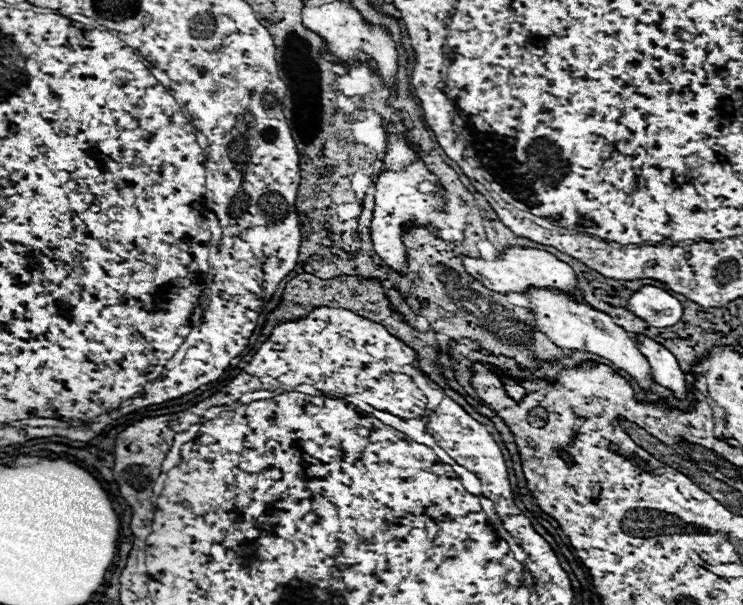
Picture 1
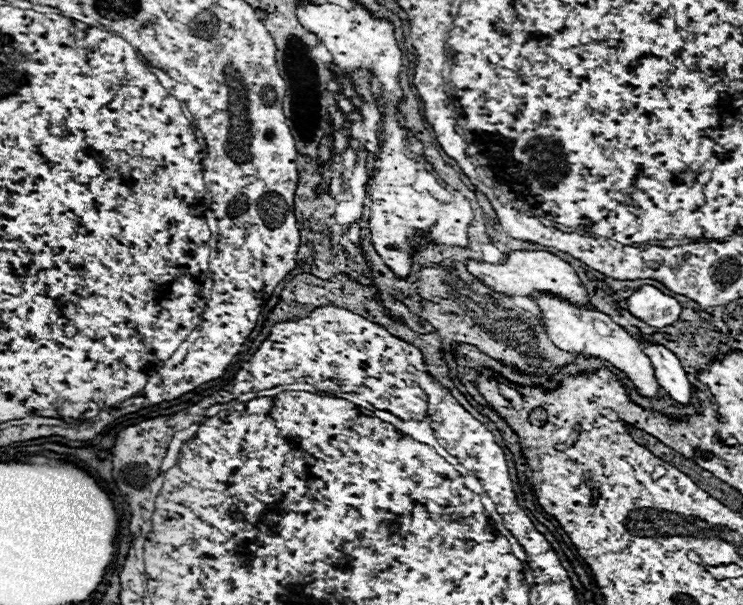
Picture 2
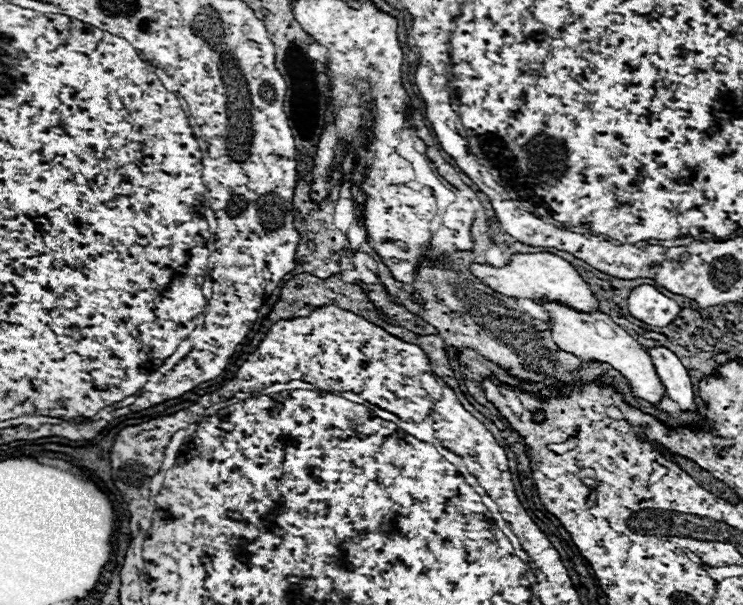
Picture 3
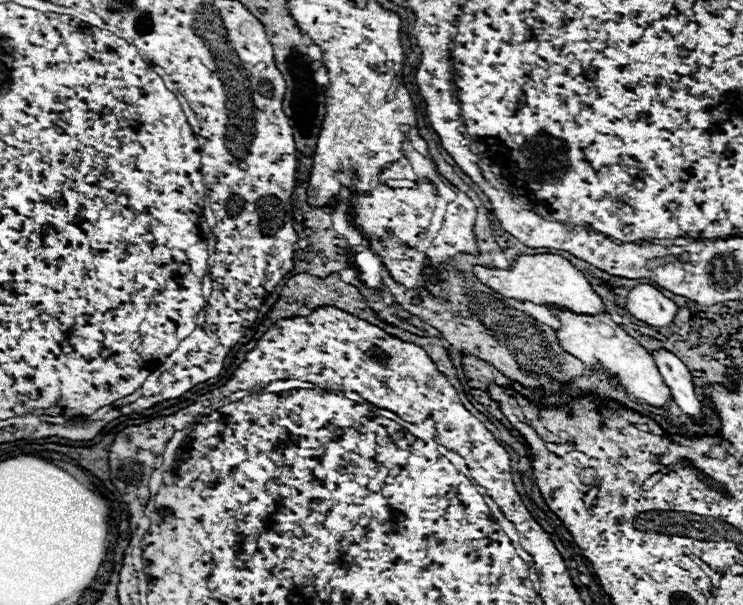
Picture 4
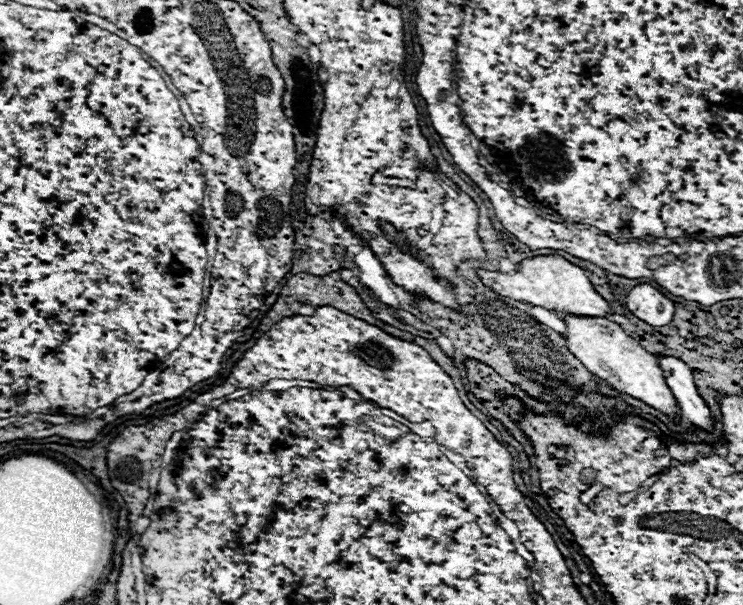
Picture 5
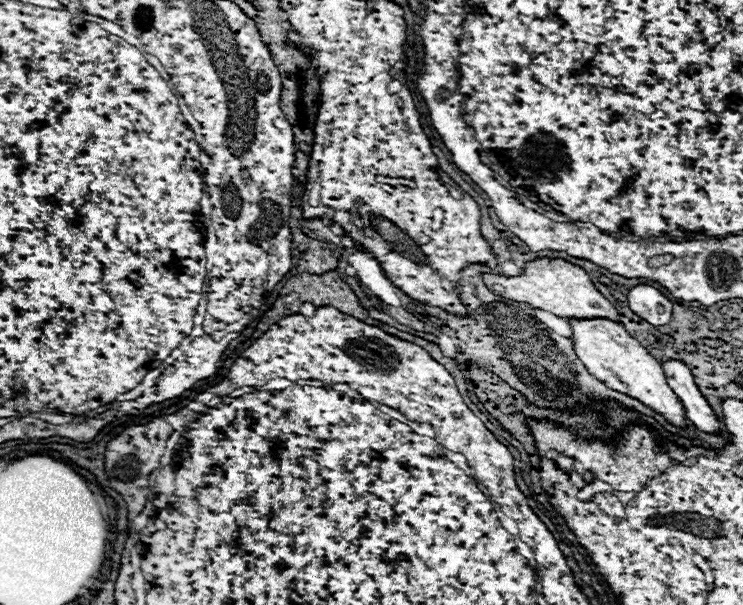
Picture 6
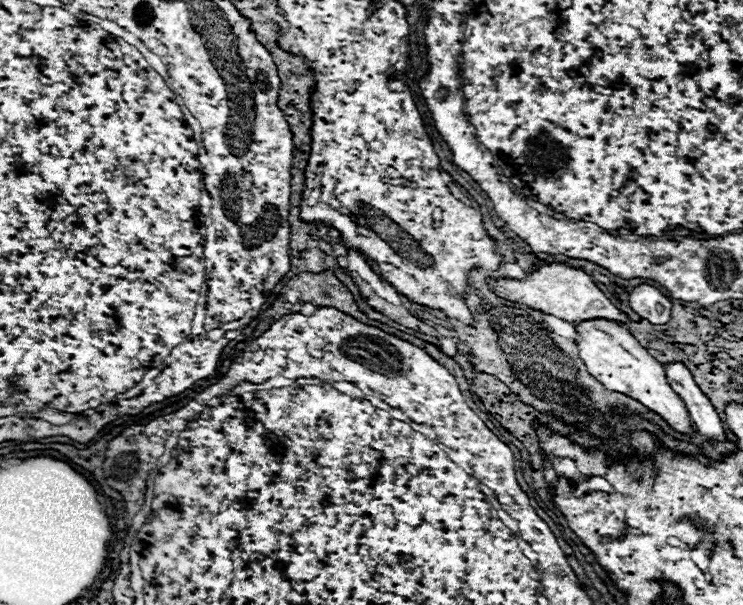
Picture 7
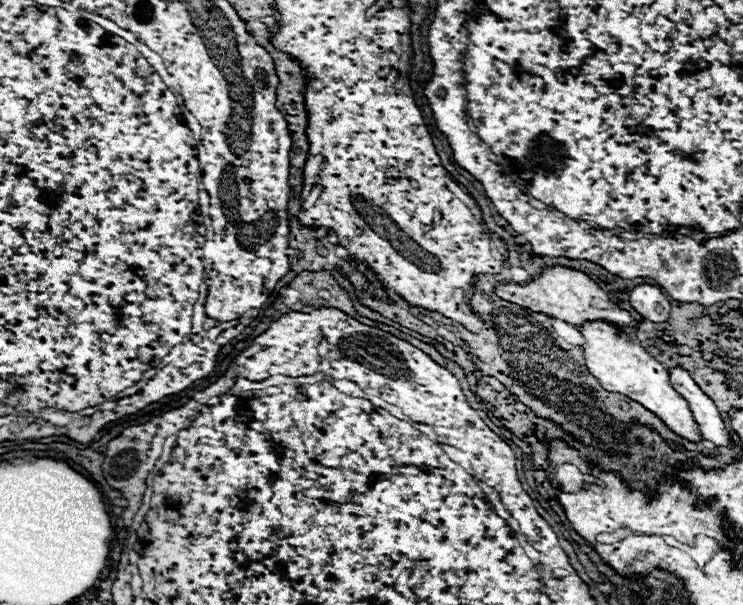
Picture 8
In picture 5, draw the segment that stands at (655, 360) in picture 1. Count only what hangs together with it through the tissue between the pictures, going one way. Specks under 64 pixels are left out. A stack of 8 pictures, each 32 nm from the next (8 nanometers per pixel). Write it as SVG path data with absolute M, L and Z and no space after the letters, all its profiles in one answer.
M658 356L658 366L660 366L660 370L666 378L666 384L672 390L682 414L688 420L692 420L696 426L712 430L714 424L712 424L710 410L696 390L690 368L674 356Z

